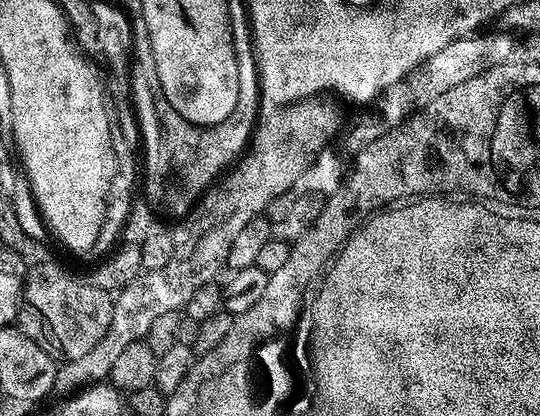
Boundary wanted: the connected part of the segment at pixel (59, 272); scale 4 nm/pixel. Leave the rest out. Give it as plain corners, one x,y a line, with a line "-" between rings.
48,263
33,264
27,269
18,327
56,361
77,360
90,354
104,337
109,317
108,298
102,289
92,286
87,279
75,280
58,265

